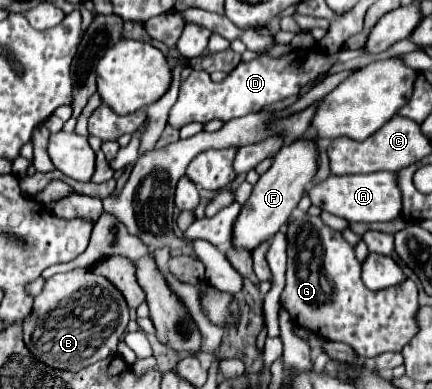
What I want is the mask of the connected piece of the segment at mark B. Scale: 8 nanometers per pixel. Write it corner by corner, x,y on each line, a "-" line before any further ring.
73,269
67,273
53,275
51,279
45,281
43,291
33,301
31,315
23,321
23,331
25,331
27,349
39,361
43,361
45,365
55,367
55,369
79,371
91,363
97,363
97,361
117,353
117,343
127,327
127,321
129,321
127,303
125,303
123,295
119,295
119,291
115,291
115,287
111,287
111,283
107,283
107,279
103,279
99,275
91,275
91,269

